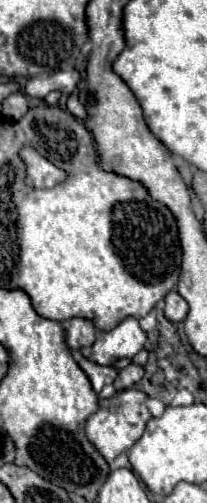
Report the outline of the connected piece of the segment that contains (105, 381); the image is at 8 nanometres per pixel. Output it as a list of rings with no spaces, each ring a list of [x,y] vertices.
[[[77,351],[73,353],[73,357],[75,357],[75,361],[81,365],[81,369],[85,371],[85,375],[89,377],[95,393],[99,393],[105,385],[111,385],[111,383],[115,381],[117,373],[119,373],[119,371],[117,371],[115,367],[111,367],[111,365],[107,365],[107,367],[105,367],[105,365],[97,365],[97,363],[81,357]]]

